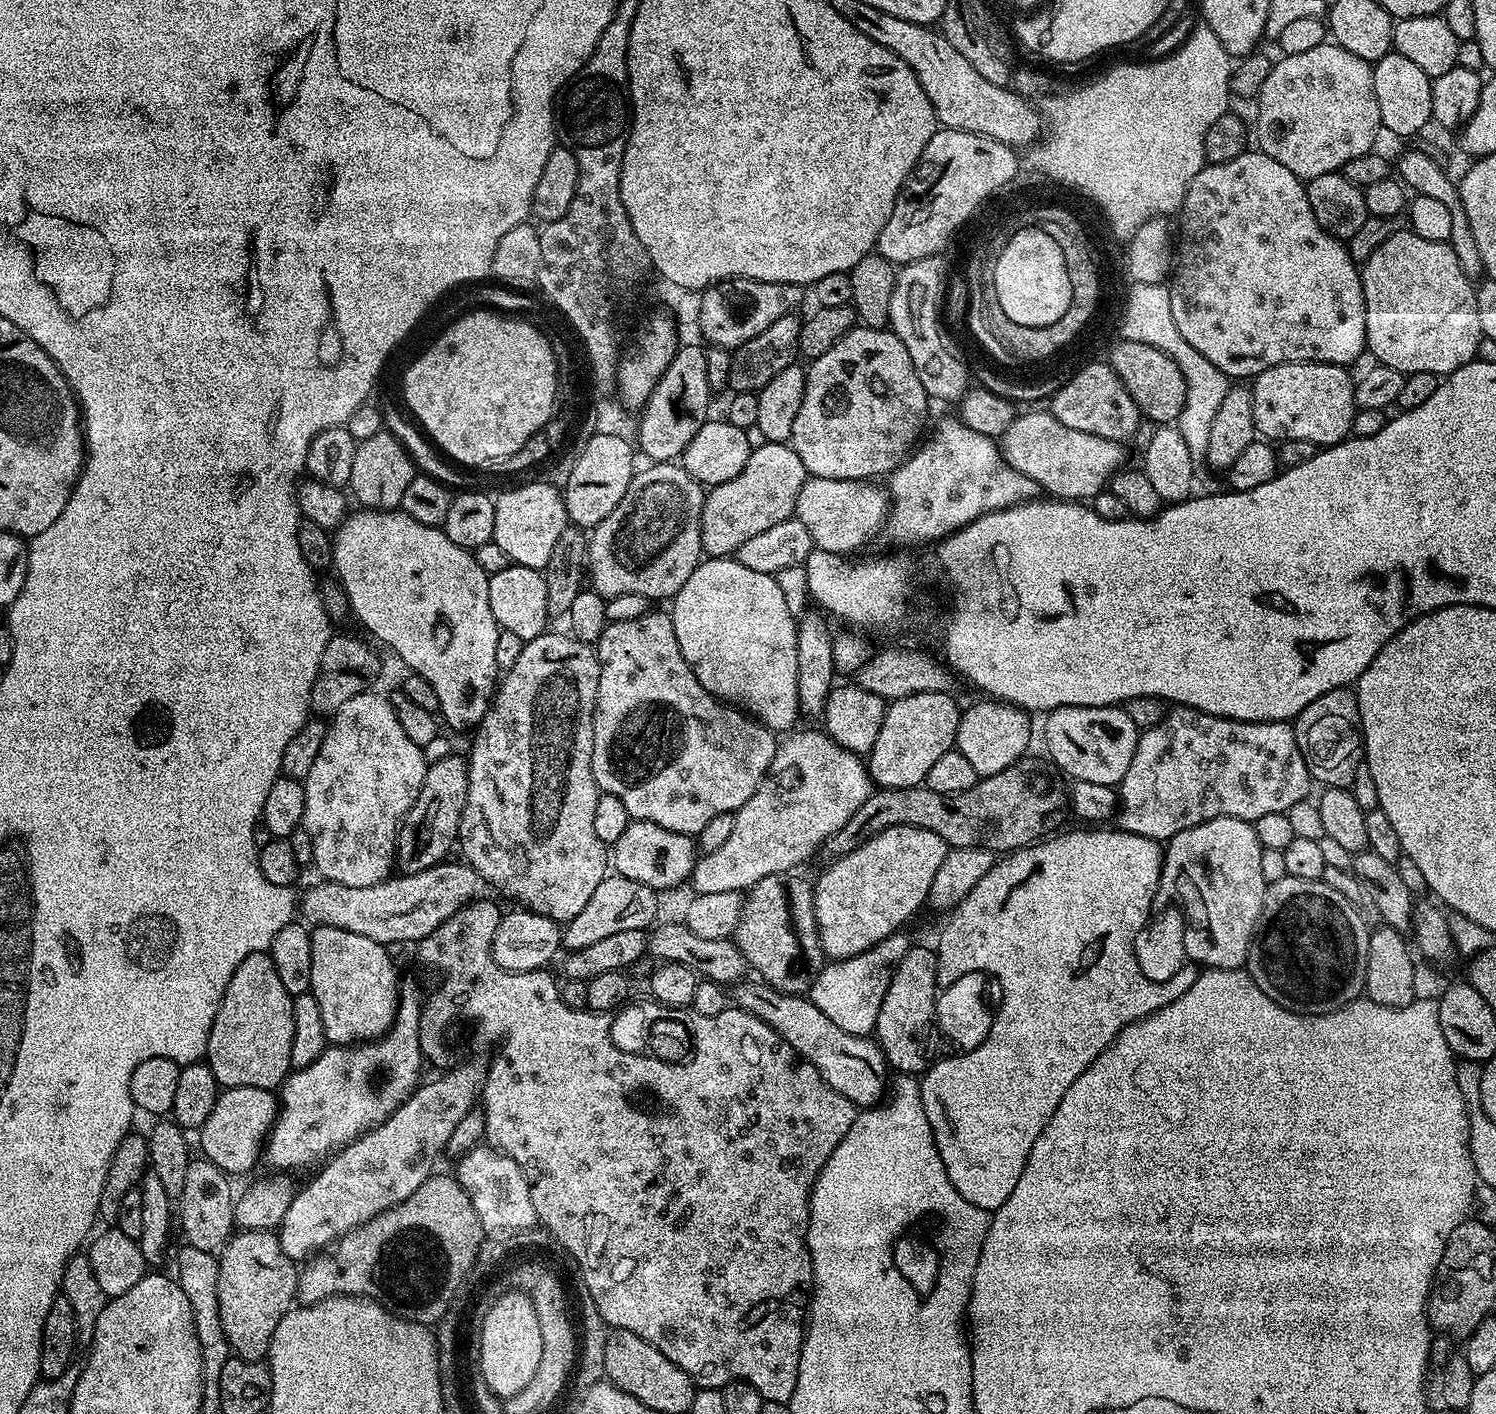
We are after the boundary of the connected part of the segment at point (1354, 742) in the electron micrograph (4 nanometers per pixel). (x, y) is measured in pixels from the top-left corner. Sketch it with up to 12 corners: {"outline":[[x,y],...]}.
{"outline":[[1335,688],[1294,721],[1317,785],[1351,789],[1364,758],[1355,691]]}

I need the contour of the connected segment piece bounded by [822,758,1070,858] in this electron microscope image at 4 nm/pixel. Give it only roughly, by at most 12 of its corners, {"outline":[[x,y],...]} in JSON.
{"outline":[[1017,759],[943,796],[880,788],[822,849],[890,826],[954,848],[1015,852],[1061,827],[1066,784]]}

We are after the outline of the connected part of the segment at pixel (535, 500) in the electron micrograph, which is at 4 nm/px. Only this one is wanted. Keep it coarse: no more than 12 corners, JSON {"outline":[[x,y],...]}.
{"outline":[[561,489],[497,495],[492,543],[542,570],[570,524]]}

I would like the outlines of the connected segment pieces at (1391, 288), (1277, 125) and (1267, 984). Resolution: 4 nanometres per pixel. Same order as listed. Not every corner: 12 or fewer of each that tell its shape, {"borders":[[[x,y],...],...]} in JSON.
{"borders":[[[1394,233],[1363,261],[1367,351],[1447,378],[1478,302],[1447,242]],[[1281,55],[1255,147],[1310,181],[1373,151],[1369,61]],[[1325,880],[1267,885],[1246,971],[1278,1006],[1361,999],[1369,925]]]}

